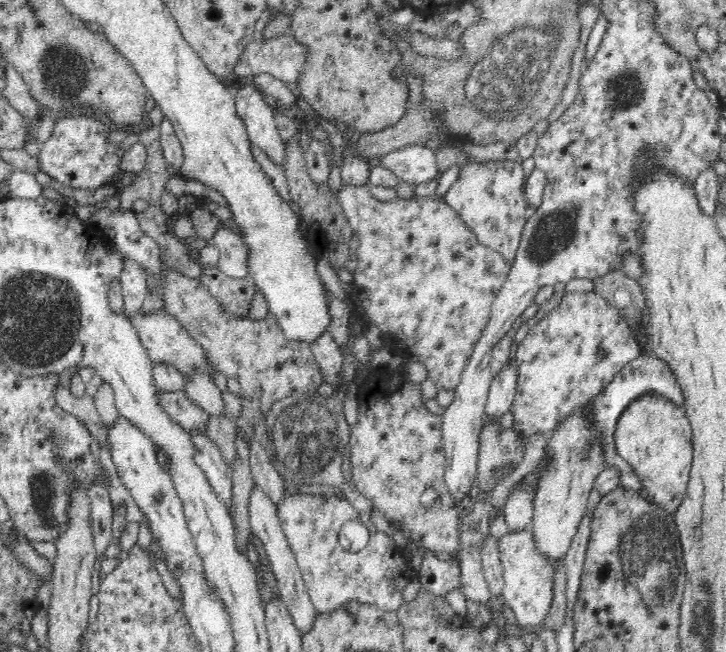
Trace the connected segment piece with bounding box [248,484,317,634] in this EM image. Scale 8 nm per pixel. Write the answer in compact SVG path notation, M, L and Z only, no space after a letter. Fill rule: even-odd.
M255 484L250 493L248 508L252 535L257 536L258 540L262 543L271 566L271 571L277 580L281 601L286 605L288 613L292 615L296 628L300 631L300 634L303 634L314 624L317 609L309 597L302 573L297 565L297 560L281 528L281 523L277 516L277 506L260 486Z

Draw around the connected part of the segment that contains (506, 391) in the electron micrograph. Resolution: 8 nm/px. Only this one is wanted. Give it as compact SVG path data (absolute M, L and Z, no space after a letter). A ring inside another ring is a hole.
M512 360L503 369L495 376L489 389L485 404L487 419L500 420L510 410L516 394L518 372L515 362Z

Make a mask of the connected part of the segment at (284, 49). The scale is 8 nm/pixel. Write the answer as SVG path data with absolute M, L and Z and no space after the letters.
M290 34L266 41L251 41L240 54L233 76L240 82L250 80L253 75L270 74L294 89L308 53L309 49Z

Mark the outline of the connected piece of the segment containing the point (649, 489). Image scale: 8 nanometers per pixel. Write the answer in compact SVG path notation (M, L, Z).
M646 393L635 398L618 417L613 434L615 451L634 469L642 483L642 495L662 509L674 514L685 497L692 464L692 427L685 410L665 396Z

